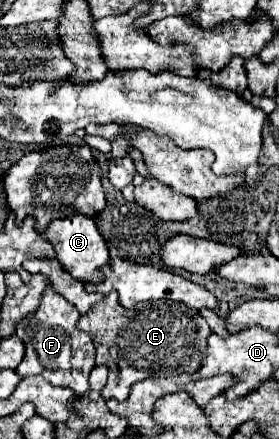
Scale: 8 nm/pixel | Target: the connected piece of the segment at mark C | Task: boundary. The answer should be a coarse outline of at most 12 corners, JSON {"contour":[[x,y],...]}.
{"contour":[[94,217],[50,223],[42,235],[84,283],[102,281],[110,251]]}

